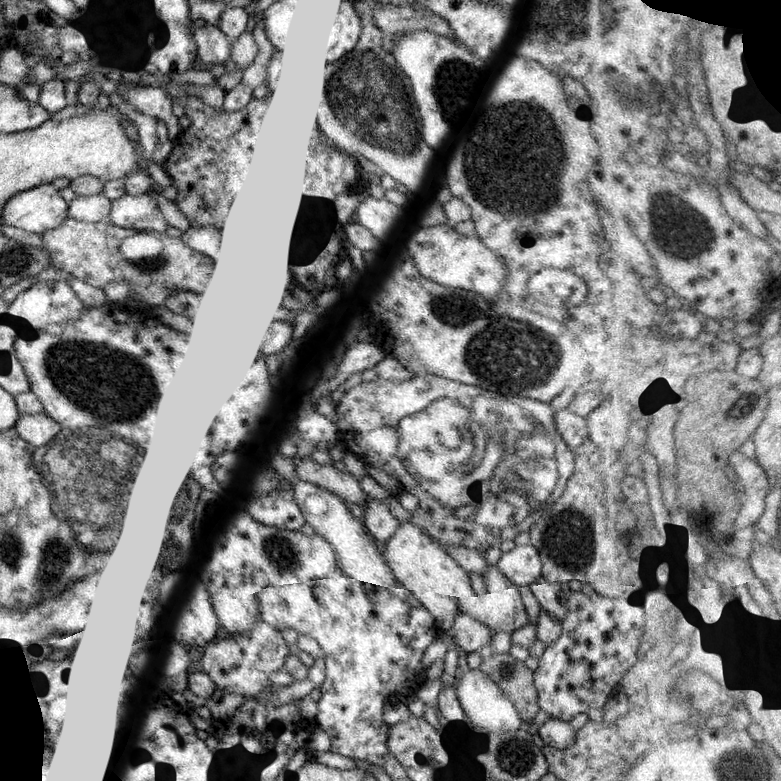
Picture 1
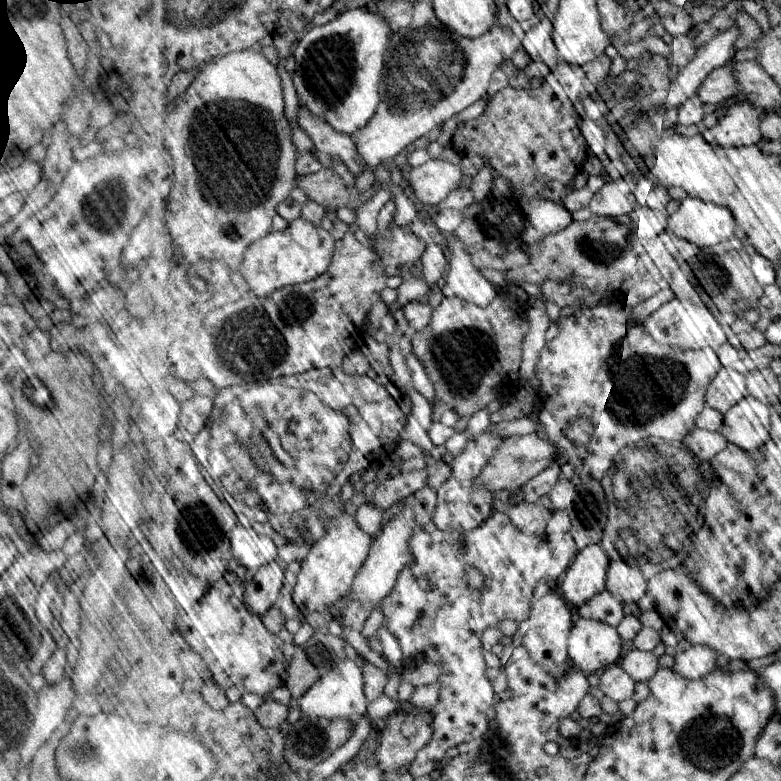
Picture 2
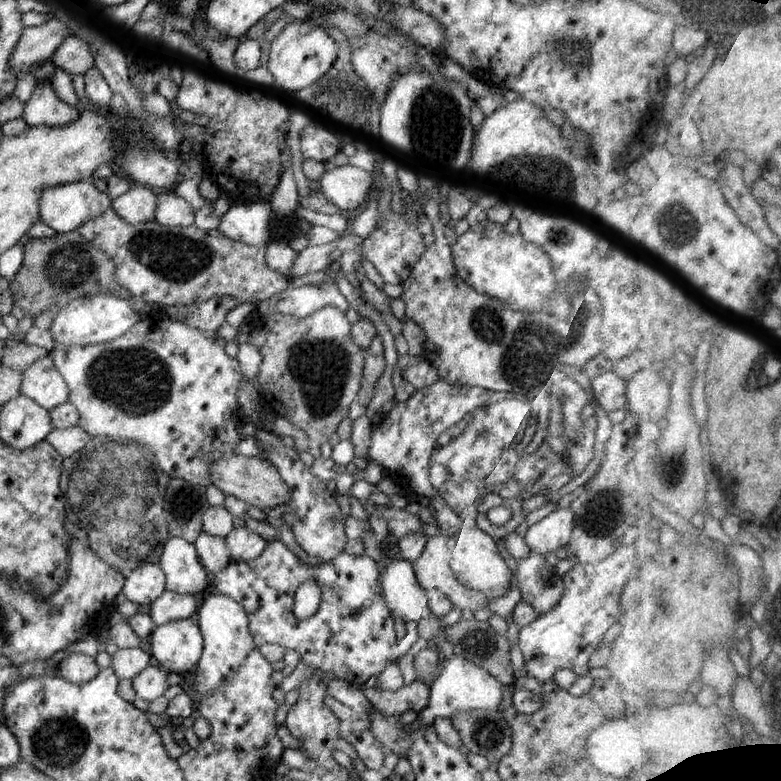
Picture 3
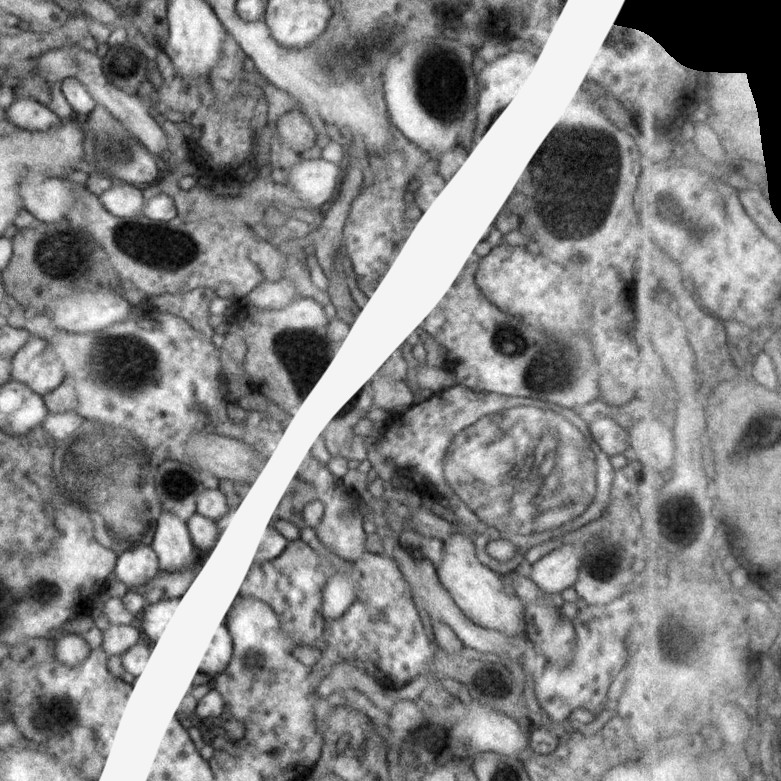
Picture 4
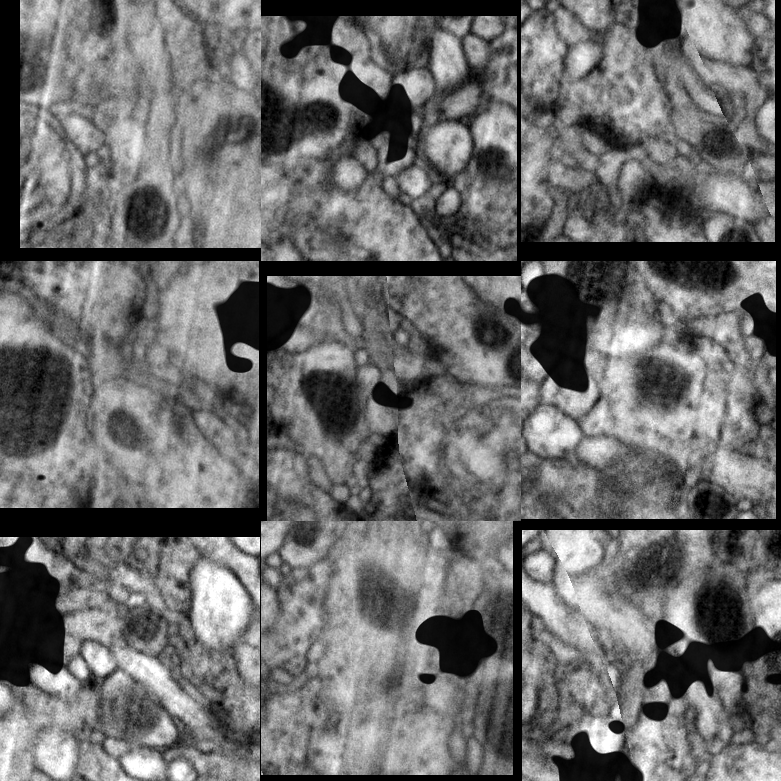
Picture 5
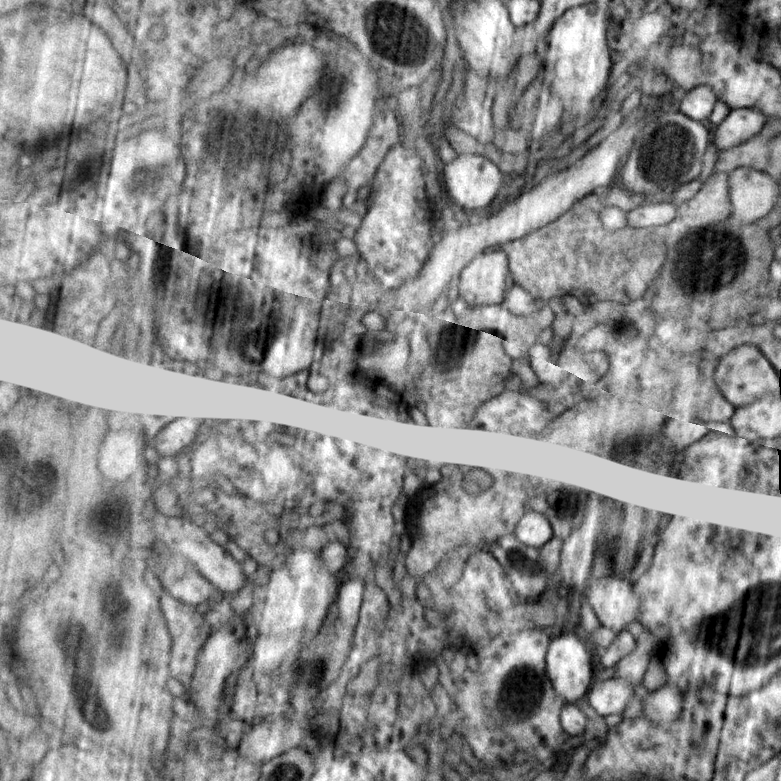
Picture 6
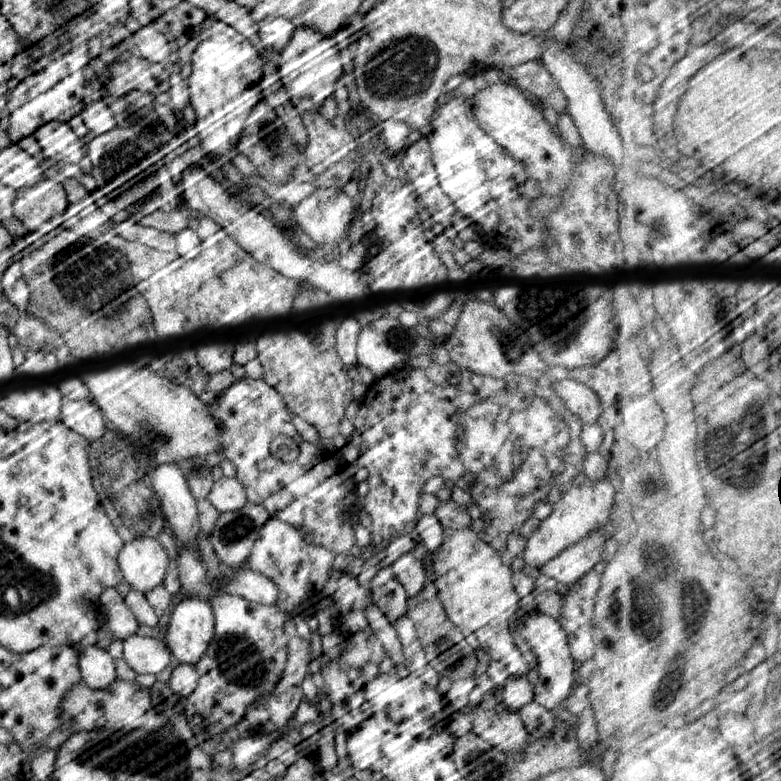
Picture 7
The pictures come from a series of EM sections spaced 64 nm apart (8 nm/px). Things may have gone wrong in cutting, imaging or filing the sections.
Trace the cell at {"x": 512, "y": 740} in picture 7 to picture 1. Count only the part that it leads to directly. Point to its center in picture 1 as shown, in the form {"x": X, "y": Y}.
{"x": 489, "y": 710}

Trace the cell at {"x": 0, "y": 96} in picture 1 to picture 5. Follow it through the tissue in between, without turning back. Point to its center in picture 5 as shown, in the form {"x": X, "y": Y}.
{"x": 55, "y": 680}

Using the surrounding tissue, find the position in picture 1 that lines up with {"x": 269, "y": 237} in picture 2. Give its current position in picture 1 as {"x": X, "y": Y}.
{"x": 481, "y": 242}

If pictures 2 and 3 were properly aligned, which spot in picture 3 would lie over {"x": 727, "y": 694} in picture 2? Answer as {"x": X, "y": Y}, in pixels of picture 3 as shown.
{"x": 41, "y": 695}

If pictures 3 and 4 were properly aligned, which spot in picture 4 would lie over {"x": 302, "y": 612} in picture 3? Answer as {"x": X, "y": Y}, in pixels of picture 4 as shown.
{"x": 330, "y": 613}

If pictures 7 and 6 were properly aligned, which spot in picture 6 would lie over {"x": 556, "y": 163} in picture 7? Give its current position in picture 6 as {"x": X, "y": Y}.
{"x": 245, "y": 120}

